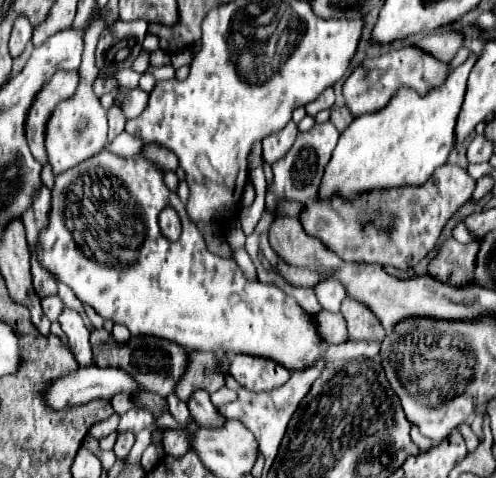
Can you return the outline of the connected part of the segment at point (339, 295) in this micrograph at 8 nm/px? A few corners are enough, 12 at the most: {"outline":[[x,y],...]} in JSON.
{"outline":[[335,279],[315,287],[319,303],[337,313],[347,291]]}

